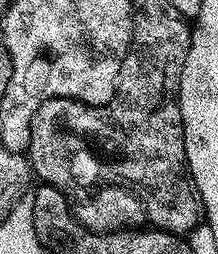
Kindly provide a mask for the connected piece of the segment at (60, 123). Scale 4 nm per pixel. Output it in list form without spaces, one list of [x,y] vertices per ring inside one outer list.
[[[124,67],[122,72],[122,88],[118,100],[110,109],[92,112],[90,108],[80,108],[73,97],[54,97],[37,107],[27,148],[34,176],[40,182],[56,185],[62,190],[68,188],[67,173],[75,185],[122,185],[141,199],[148,222],[154,228],[164,229],[166,233],[190,234],[200,224],[201,202],[191,181],[191,172],[187,169],[181,111],[175,113],[179,90],[175,85],[155,85],[155,89],[143,89],[143,85],[139,85],[139,81],[143,81],[143,73],[139,73],[139,77],[131,77],[131,69]]]

